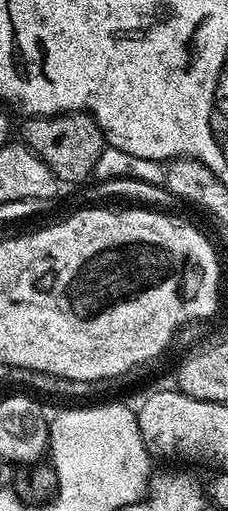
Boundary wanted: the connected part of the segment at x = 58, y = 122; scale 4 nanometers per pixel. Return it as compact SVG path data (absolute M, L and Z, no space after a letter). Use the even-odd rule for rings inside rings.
M74 111L69 115L29 116L23 121L20 141L39 155L60 183L86 183L92 177L95 164L107 145L105 134L94 118L84 111Z

